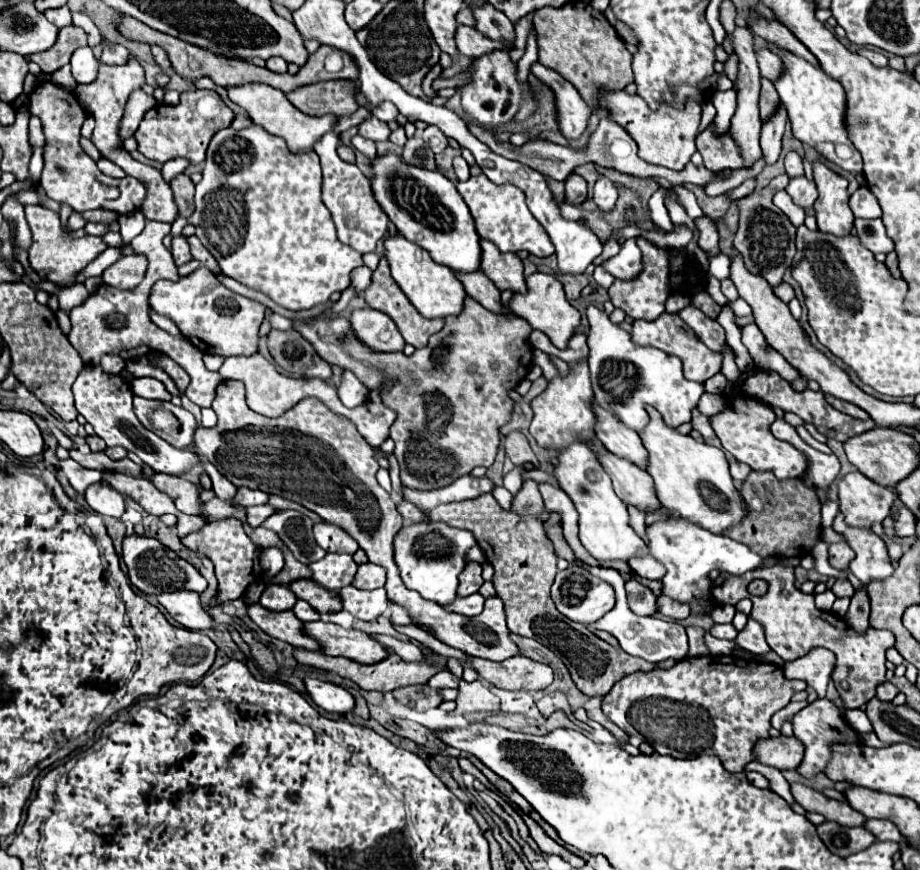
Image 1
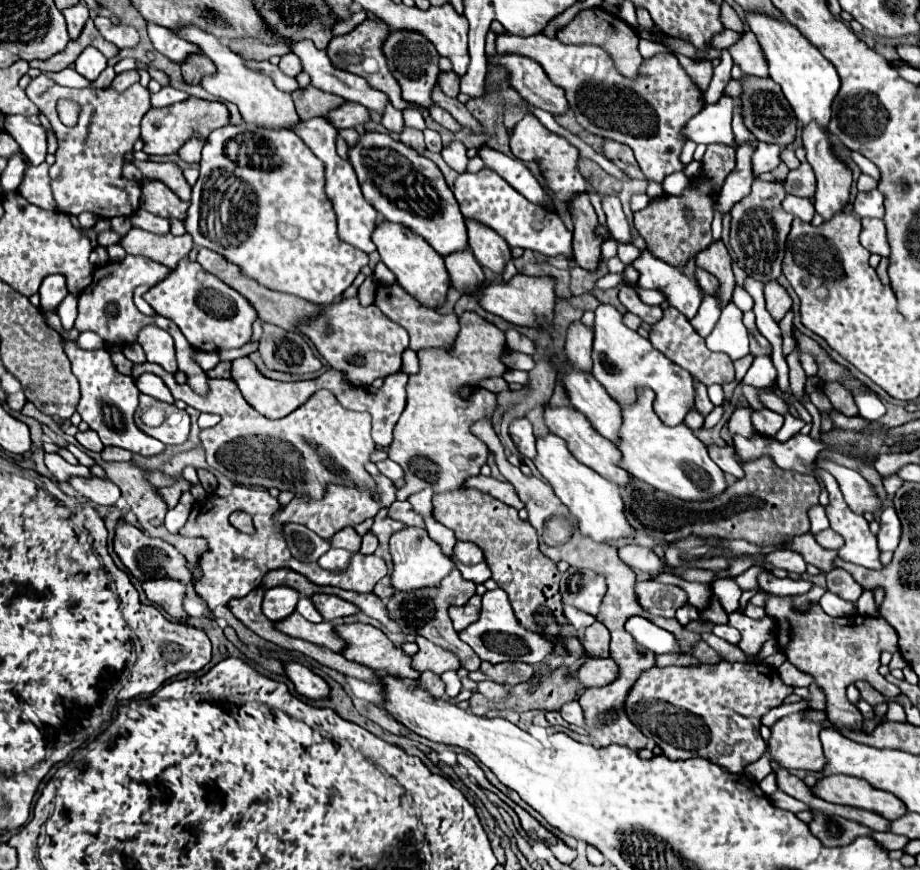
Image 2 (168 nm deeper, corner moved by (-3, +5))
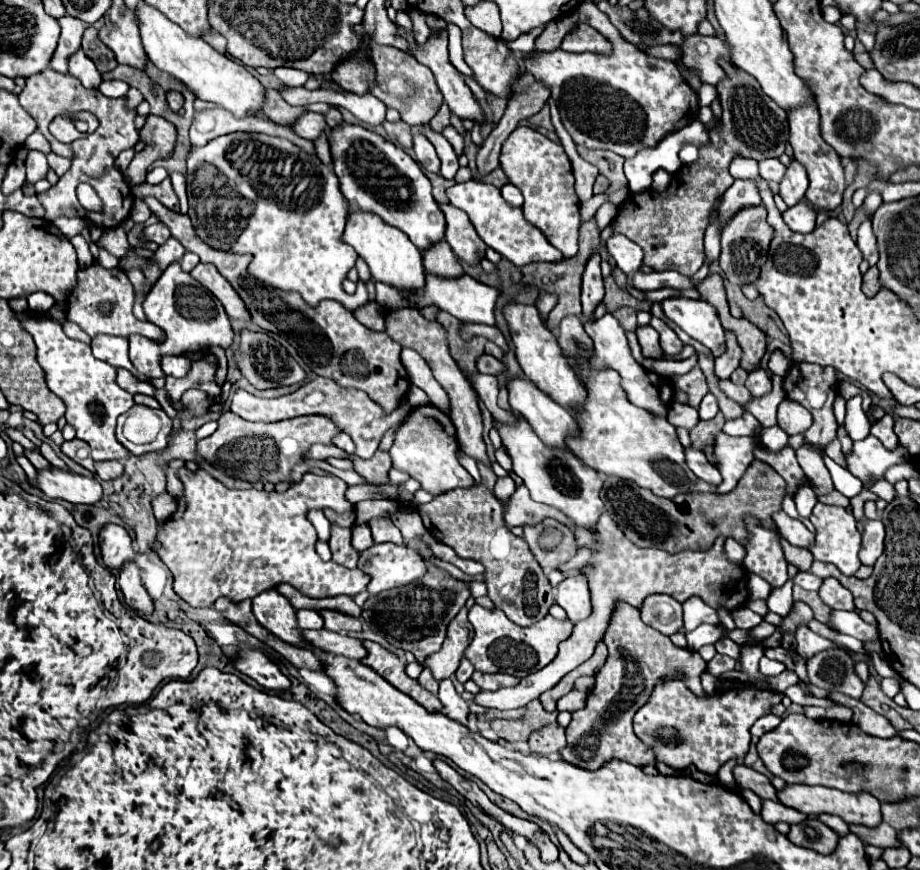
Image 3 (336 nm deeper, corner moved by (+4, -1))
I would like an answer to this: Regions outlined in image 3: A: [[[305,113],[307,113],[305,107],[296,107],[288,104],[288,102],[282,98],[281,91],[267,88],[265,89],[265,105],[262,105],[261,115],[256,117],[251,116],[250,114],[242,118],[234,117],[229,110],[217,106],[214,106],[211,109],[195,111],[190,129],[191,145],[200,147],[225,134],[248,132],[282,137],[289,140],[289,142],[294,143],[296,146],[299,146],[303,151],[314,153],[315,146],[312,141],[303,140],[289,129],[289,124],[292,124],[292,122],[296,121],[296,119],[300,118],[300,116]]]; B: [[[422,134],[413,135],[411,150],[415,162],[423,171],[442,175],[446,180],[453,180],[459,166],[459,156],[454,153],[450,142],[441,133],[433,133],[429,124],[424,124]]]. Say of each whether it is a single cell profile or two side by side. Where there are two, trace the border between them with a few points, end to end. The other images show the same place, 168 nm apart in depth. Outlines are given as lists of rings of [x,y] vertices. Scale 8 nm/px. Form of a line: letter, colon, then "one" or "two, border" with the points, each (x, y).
A: two, border (261, 115), (264, 114), (276, 123), (288, 127)
B: two, border (422, 133), (433, 146), (440, 160), (439, 173)

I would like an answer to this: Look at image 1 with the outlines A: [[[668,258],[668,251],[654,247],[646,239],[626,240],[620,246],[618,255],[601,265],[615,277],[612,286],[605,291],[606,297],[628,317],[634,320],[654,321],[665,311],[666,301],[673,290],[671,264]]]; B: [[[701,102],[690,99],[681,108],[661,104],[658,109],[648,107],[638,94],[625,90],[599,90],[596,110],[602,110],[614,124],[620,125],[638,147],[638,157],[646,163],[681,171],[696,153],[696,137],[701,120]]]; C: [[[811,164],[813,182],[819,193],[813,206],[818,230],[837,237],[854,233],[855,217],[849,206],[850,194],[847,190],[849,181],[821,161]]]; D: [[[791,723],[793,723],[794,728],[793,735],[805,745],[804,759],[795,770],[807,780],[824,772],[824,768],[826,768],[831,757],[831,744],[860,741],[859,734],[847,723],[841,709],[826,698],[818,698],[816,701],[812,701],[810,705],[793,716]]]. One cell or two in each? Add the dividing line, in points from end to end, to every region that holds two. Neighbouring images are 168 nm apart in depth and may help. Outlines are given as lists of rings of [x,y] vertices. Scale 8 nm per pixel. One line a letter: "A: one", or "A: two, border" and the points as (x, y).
A: two, border (636, 239), (637, 247), (641, 252), (642, 268), (640, 274), (632, 280), (615, 279)
B: one
C: one
D: one

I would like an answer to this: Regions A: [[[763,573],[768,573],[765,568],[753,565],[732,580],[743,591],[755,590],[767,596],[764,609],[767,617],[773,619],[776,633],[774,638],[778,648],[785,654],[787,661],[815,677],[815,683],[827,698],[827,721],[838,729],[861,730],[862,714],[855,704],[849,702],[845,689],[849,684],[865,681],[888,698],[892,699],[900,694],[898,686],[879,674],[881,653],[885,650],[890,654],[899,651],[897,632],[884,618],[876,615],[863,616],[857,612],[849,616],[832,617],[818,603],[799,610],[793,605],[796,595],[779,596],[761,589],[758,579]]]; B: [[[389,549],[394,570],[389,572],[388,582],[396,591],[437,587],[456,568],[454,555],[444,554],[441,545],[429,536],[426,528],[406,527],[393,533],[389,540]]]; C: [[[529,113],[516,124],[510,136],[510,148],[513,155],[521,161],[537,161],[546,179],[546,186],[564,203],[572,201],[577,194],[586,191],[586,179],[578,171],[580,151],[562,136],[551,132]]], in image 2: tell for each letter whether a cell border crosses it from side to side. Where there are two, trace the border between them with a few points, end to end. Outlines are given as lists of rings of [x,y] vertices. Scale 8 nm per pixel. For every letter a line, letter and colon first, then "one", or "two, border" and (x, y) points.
A: one
B: one
C: one

